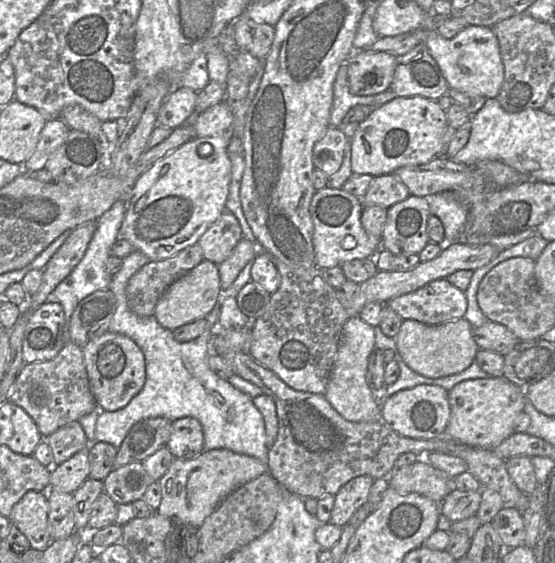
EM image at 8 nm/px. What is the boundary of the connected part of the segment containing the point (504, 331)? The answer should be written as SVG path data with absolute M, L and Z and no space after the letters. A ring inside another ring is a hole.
M491 321L474 328L473 336L479 349L502 355L509 353L520 342L504 325Z

